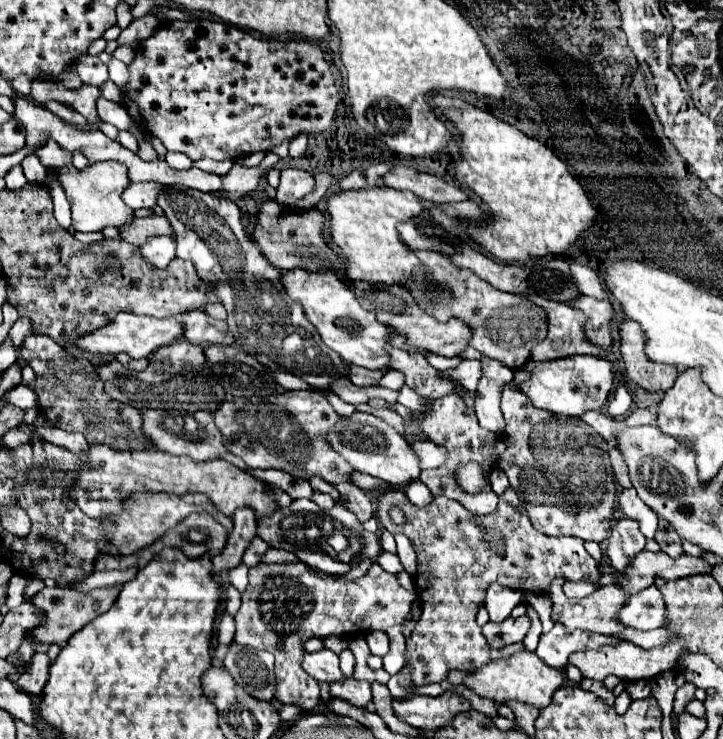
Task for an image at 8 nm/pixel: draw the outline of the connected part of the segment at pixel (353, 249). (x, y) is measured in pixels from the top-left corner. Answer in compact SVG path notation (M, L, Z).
M387 186L341 190L331 194L327 198L325 214L329 216L329 236L341 250L345 260L345 276L351 280L385 284L405 282L415 268L421 268L421 262L409 250L405 250L405 244L399 240L395 226L397 222L411 220L423 210L425 204L419 198L415 198L415 194Z

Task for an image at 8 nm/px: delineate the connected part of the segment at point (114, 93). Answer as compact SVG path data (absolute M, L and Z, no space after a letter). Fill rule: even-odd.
M107 80L107 82L103 82L101 86L99 86L99 90L101 90L101 94L107 98L107 100L113 100L113 102L119 102L119 96L121 96L121 92L119 92L119 88L111 82L111 80Z

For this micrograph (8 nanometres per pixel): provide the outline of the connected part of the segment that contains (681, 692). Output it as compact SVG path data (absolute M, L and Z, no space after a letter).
M689 682L683 684L683 686L677 690L677 694L675 694L675 714L681 714L681 712L685 710L687 702L695 698L695 690L697 690L697 686L695 686L695 684L689 684Z

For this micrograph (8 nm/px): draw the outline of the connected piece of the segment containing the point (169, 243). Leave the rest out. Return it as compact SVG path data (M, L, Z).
M153 236L141 246L141 254L155 266L167 266L175 258L175 238Z

